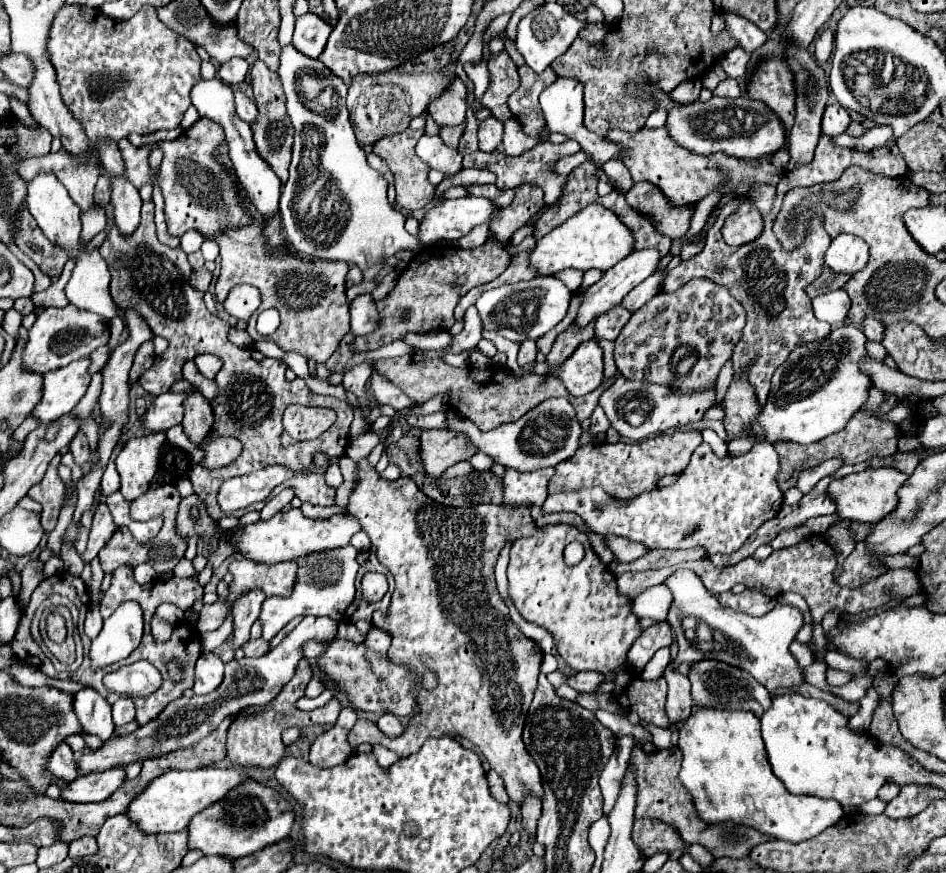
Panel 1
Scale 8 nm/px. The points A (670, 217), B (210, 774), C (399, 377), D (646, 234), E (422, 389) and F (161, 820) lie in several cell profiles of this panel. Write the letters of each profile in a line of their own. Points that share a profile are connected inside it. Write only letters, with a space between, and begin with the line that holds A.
A
B F
C E
D

